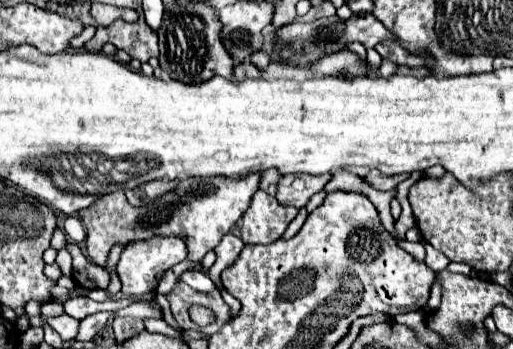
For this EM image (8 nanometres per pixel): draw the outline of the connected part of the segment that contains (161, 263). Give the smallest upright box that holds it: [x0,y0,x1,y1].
[117,236,187,296]

